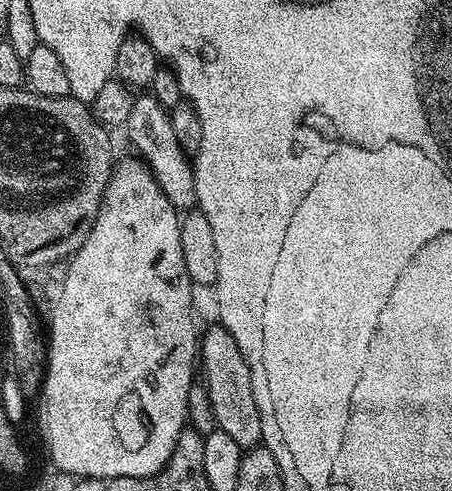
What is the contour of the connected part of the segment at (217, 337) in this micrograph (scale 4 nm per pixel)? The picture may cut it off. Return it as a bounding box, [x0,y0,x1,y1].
[199,324,261,448]

